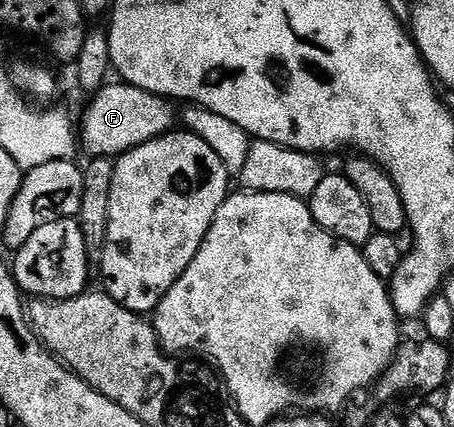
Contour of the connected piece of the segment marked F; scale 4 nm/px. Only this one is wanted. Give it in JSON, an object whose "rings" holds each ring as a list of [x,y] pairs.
{"rings":[[[123,81],[109,82],[99,91],[91,96],[87,101],[88,108],[84,111],[84,124],[79,124],[78,139],[92,157],[119,157],[125,155],[128,151],[138,149],[138,145],[146,145],[146,141],[154,141],[158,136],[165,135],[168,131],[173,130],[178,115],[172,112],[173,104],[160,95],[150,93],[146,89],[130,87]]]}

